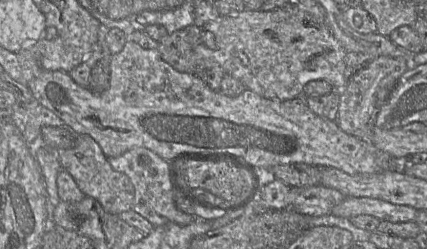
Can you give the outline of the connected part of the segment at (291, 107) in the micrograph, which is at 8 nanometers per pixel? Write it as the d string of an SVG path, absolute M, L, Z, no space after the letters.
M130 40L120 52L111 56L110 86L102 93L79 86L64 71L44 73L26 85L36 100L62 119L72 131L91 136L106 157L118 157L130 149L143 147L168 162L183 154L233 154L262 170L294 163L333 167L350 175L401 169L401 160L379 150L367 138L350 135L336 121L313 113L303 96L278 101L245 89L240 95L229 97L220 90L212 90L200 77L175 70L162 59L157 48L145 49Z

